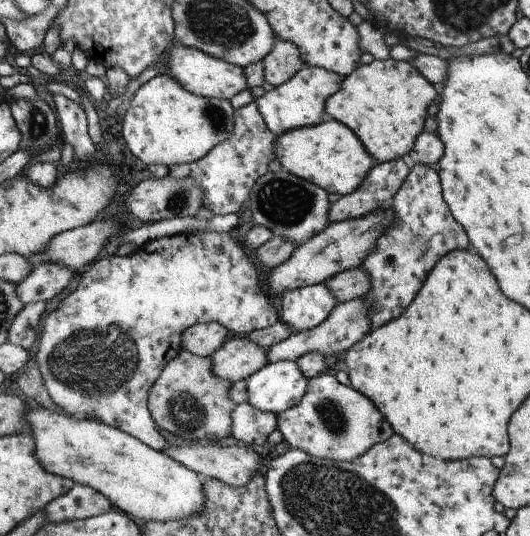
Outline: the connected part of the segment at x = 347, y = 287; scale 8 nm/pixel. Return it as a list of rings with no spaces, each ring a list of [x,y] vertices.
[[[354,268],[336,274],[324,282],[338,303],[361,299],[371,288],[371,278],[363,268]]]

